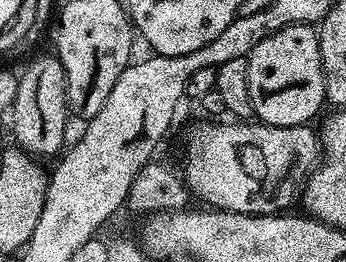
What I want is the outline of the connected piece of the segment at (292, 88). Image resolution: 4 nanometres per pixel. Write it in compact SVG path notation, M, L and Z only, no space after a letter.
M288 25L275 35L267 35L259 47L249 53L249 86L251 103L256 120L263 125L291 127L312 122L313 116L326 104L325 76L321 66L321 48L317 38L318 30L313 25Z

